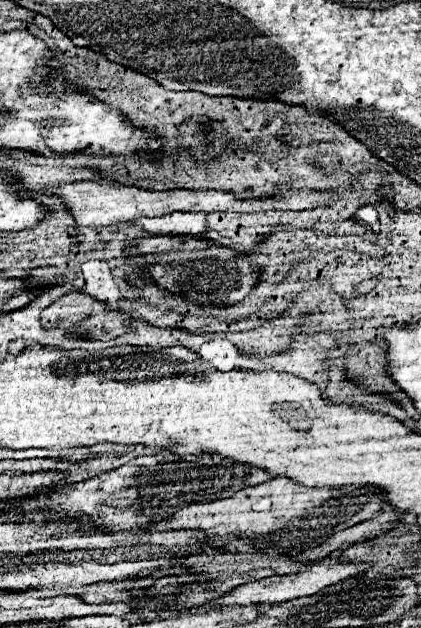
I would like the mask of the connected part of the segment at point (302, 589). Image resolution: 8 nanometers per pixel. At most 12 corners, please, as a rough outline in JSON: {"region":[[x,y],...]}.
{"region":[[373,563],[319,565],[239,585],[205,609],[279,605],[363,573]]}

